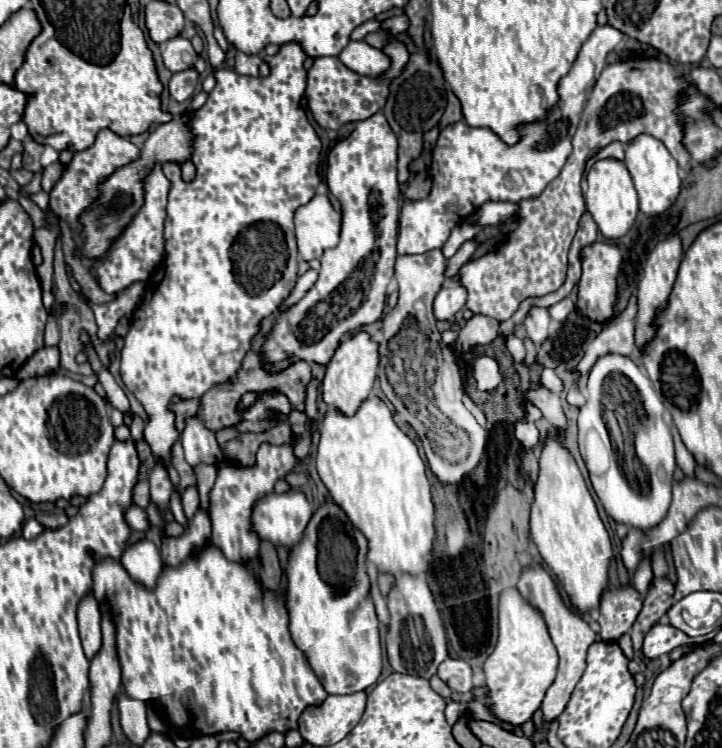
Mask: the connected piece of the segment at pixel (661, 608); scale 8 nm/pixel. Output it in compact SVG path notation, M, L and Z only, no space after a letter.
M662 577L662 579L654 579L650 585L650 591L644 599L644 607L636 619L636 623L632 625L632 643L634 643L634 651L642 649L642 639L644 633L658 623L658 619L672 607L674 599L674 585Z

